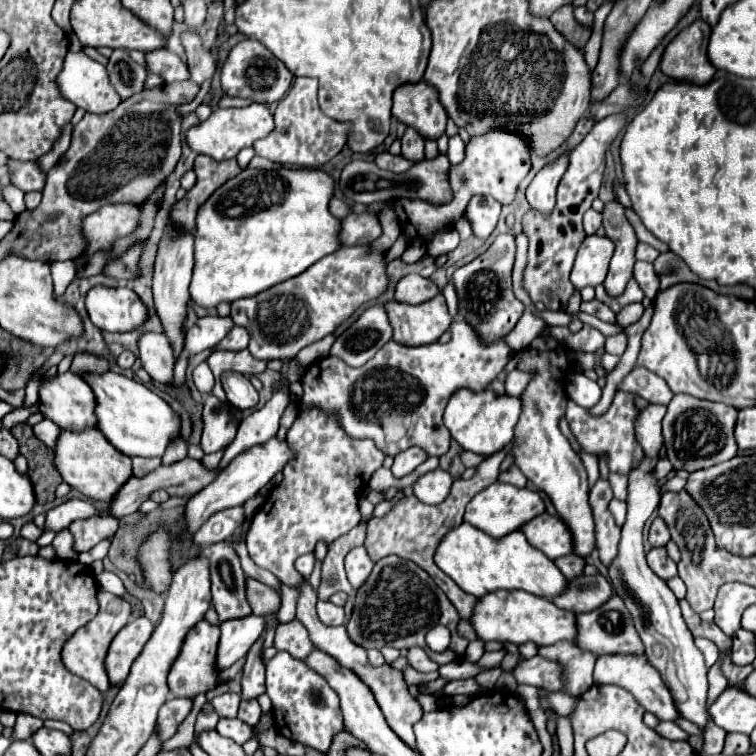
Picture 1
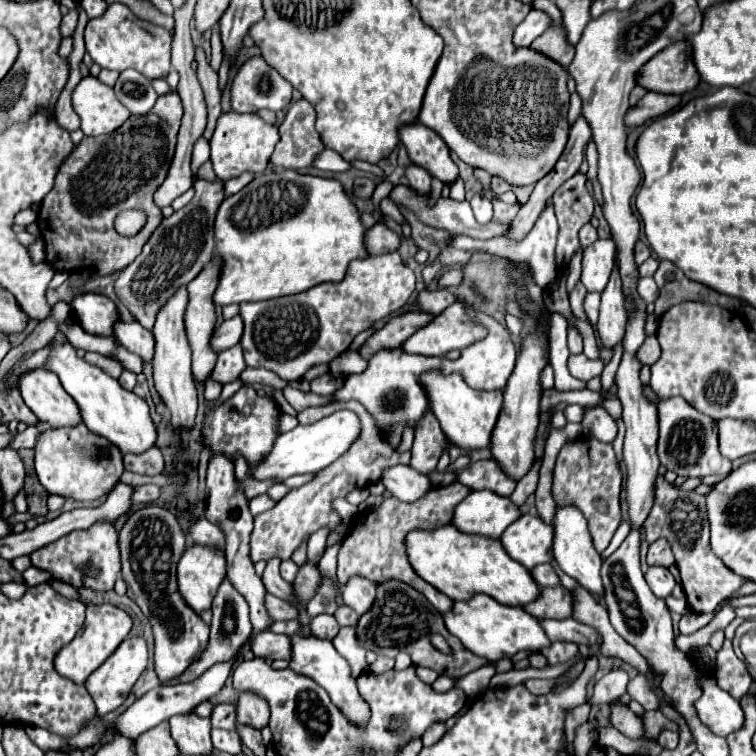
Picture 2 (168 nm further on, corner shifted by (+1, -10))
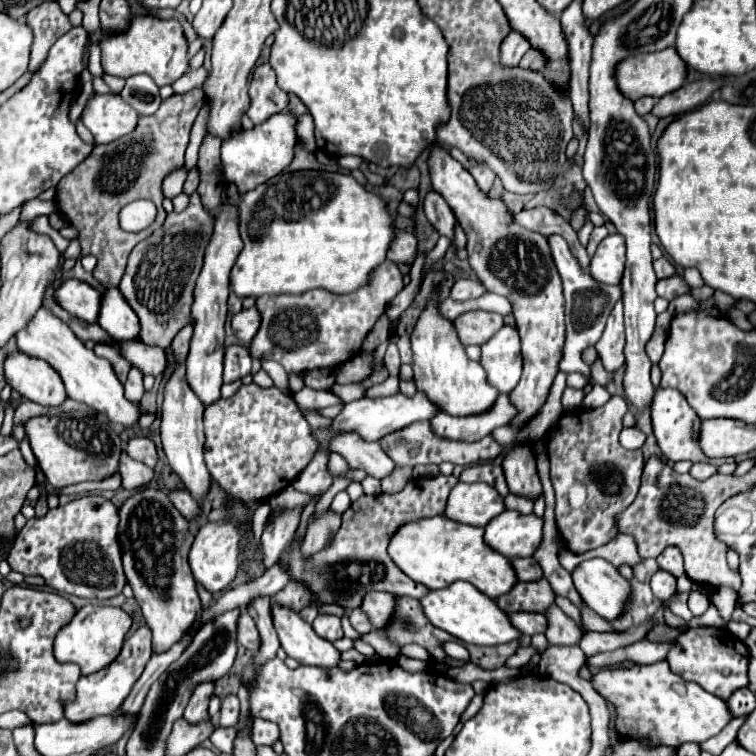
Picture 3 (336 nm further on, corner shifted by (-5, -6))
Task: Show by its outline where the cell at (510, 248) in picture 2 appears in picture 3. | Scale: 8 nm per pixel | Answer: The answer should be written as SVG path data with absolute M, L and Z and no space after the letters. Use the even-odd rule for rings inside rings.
M548 236L548 246L550 246L550 254L552 254L552 260L558 268L558 274L562 278L562 286L564 286L564 298L566 298L566 346L564 346L564 354L562 354L562 360L560 360L560 372L568 374L568 372L582 372L589 378L589 384L593 386L591 392L589 392L583 402L582 407L584 409L597 408L604 405L609 399L610 394L607 390L595 383L591 377L590 366L582 362L580 354L584 348L588 346L594 346L598 342L598 338L602 336L602 330L606 326L606 318L612 310L612 306L618 302L618 298L622 296L620 288L618 286L604 286L604 284L598 284L590 274L584 274L578 266L578 260L572 256L566 240L562 240L562 236Z

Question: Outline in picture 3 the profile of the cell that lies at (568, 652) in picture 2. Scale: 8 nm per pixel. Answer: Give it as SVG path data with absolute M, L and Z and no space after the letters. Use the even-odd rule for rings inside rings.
M556 604L546 616L550 616L550 632L546 632L546 638L552 646L578 646L582 632L574 620L570 620Z

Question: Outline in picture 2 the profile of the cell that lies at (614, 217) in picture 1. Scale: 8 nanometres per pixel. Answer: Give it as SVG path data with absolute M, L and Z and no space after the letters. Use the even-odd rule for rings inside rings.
M614 268L608 286L602 292L600 302L600 318L596 324L598 338L604 348L614 348L624 338L624 326L626 326L626 310L624 310L624 294L622 294L622 282L618 268Z

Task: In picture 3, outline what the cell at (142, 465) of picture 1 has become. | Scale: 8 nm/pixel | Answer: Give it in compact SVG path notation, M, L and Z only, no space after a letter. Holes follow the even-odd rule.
M132 438L126 446L126 454L130 454L130 458L150 468L158 464L158 452L156 452L156 444L152 442L152 438Z

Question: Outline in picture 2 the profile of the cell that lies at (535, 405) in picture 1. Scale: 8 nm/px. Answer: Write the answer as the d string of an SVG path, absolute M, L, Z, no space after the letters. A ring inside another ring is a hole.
M566 506L566 508L558 508L556 510L556 518L554 518L554 558L558 562L558 566L570 576L574 578L584 590L596 594L596 596L604 596L604 586L602 586L602 578L600 578L600 566L602 566L602 558L598 556L598 552L592 546L592 538L588 534L588 526L586 526L586 518L574 508L574 506Z

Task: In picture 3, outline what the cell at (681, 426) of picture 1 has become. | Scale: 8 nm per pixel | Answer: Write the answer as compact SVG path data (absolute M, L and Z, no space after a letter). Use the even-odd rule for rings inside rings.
M658 388L654 394L654 402L652 402L652 428L654 428L654 436L658 440L658 446L662 450L662 454L672 460L690 460L690 462L708 462L714 466L720 466L724 462L734 462L734 458L728 460L716 460L716 458L708 458L698 442L698 426L700 426L700 416L690 408L690 404L686 402L686 398L674 390L674 388Z

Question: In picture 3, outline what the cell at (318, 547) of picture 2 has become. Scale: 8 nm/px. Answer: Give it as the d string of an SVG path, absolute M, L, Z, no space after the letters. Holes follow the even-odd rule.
M338 492L336 498L334 498L334 502L332 502L332 506L330 506L330 510L334 510L336 514L344 514L350 508L350 504L352 504L350 496L346 492Z

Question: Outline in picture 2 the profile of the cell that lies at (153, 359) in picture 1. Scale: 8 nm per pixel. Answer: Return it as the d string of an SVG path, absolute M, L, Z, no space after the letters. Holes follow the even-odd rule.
M114 322L114 336L116 340L130 352L144 358L144 362L152 362L154 356L154 340L152 332L146 330L140 322Z

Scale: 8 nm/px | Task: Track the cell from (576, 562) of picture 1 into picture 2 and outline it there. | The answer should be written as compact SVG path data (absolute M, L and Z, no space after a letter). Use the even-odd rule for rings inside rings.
M540 564L540 566L532 568L530 576L536 580L536 584L540 588L544 588L544 586L558 586L558 576L554 574L550 564Z

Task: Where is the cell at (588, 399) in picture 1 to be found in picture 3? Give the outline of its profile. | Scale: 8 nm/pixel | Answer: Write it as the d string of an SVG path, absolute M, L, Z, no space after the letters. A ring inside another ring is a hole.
M622 428L620 432L620 444L624 448L640 448L644 444L646 436L636 428Z

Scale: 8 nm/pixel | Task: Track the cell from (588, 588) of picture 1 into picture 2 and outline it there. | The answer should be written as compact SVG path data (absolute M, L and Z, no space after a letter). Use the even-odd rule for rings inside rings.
M562 586L542 588L540 596L532 604L524 604L522 608L528 614L536 616L538 620L544 620L544 618L564 620L572 616L572 598L570 598L570 592Z

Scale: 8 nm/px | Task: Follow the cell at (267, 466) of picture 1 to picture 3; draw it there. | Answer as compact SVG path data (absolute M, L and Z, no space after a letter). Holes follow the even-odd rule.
M400 392L392 394L392 396L384 396L384 398L360 398L360 400L344 404L342 412L336 418L332 418L332 422L328 426L312 430L312 438L318 442L318 452L330 452L330 442L338 434L358 434L362 440L374 442L374 440L380 440L382 436L394 432L396 428L402 428L416 420L430 420L436 412L438 410L434 408L434 404L430 404L430 400L426 398L424 392L416 392L416 396L412 396L412 398L408 398Z

